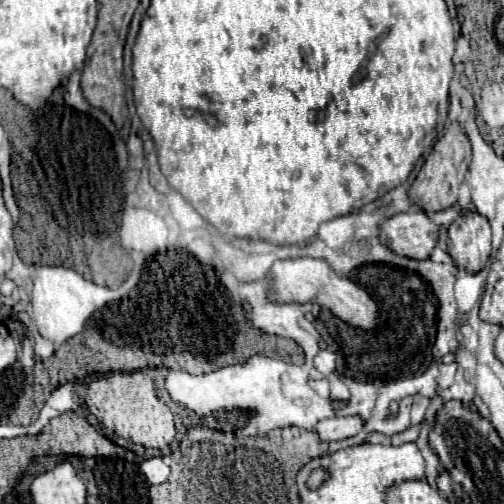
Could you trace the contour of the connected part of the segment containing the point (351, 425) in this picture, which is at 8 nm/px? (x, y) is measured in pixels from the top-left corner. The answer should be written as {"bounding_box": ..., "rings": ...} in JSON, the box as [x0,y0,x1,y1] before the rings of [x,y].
{"bounding_box":[315,417,363,443],"rings":[[[333,417],[333,419],[319,421],[315,427],[315,433],[319,435],[321,441],[331,443],[359,433],[361,427],[363,427],[363,421],[359,417]]]}

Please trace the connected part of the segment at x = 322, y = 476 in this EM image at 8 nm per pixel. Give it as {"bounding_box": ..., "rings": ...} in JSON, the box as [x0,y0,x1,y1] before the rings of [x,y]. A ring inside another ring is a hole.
{"bounding_box":[307,469,329,489],"rings":[[[315,469],[315,471],[309,475],[309,479],[307,479],[307,487],[309,487],[309,489],[317,489],[319,485],[323,485],[323,483],[327,481],[327,477],[329,477],[327,469]]]}

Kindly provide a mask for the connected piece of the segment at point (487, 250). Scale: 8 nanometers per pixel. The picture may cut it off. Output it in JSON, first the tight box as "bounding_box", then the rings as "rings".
{"bounding_box":[447,215,491,273],"rings":[[[461,215],[449,227],[447,251],[453,263],[469,273],[479,273],[485,269],[491,255],[491,225],[479,215]]]}

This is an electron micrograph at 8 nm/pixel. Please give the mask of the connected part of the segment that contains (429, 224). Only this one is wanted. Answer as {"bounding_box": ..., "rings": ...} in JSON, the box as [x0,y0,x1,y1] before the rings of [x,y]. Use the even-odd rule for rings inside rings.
{"bounding_box":[381,209,439,259],"rings":[[[413,209],[389,217],[381,225],[381,241],[397,255],[411,259],[429,259],[439,241],[439,227],[425,211]]]}

